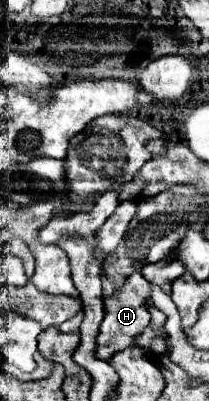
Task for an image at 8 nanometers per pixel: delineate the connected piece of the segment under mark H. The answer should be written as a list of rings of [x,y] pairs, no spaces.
[[[141,272],[131,274],[131,278],[123,284],[119,292],[113,296],[105,298],[105,318],[101,322],[101,330],[97,336],[99,348],[97,348],[97,358],[109,360],[113,354],[125,350],[125,348],[135,348],[135,338],[147,328],[151,316],[149,316],[149,302],[151,302],[151,284],[141,276]]]

